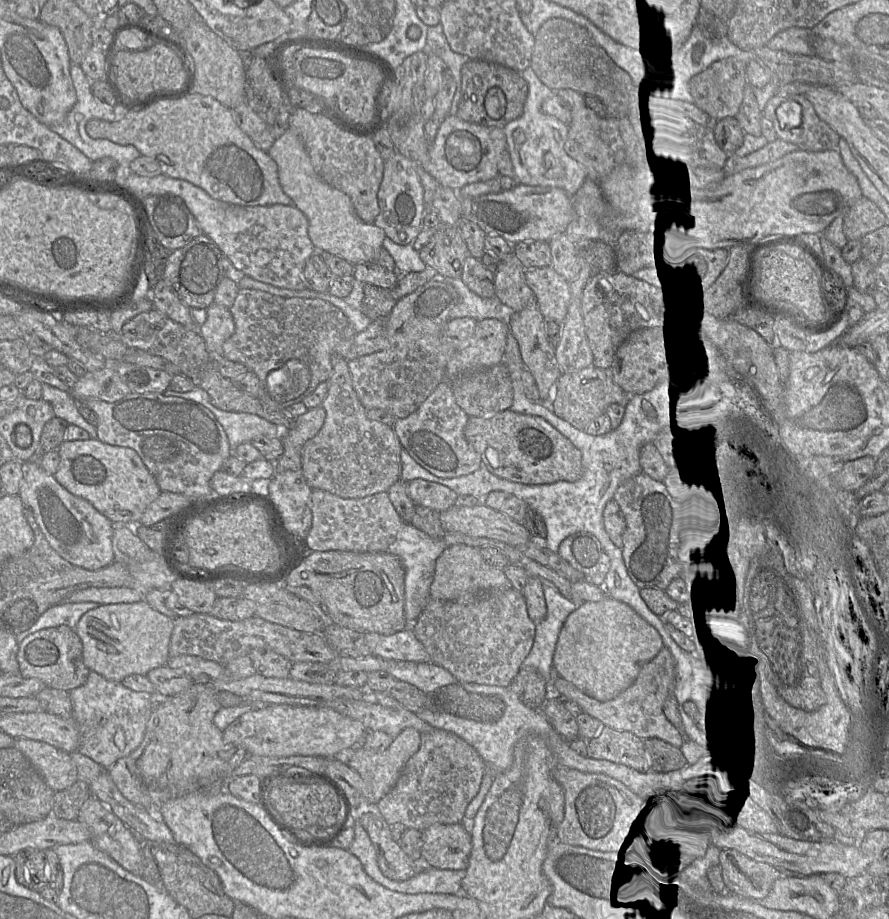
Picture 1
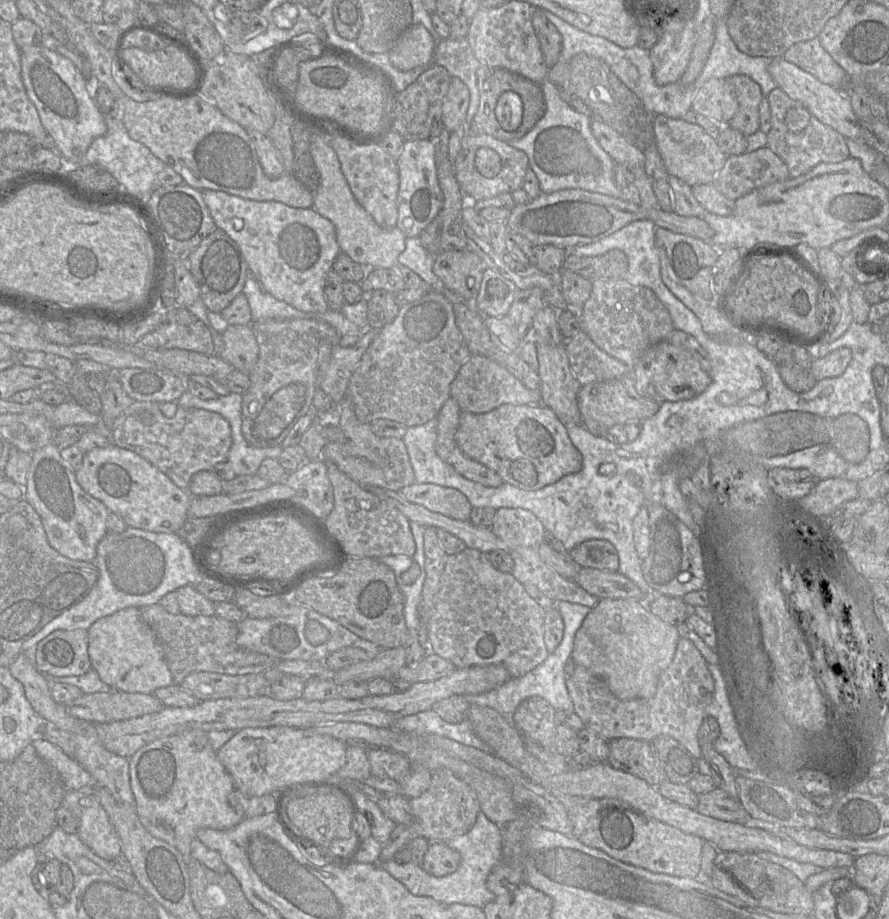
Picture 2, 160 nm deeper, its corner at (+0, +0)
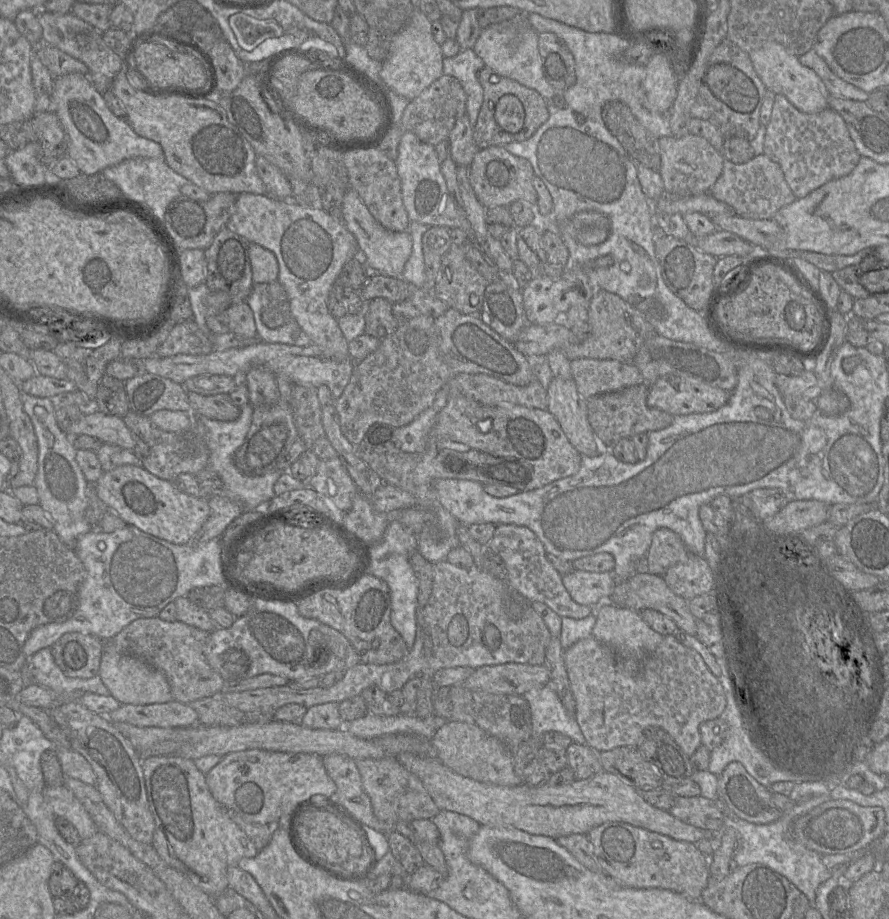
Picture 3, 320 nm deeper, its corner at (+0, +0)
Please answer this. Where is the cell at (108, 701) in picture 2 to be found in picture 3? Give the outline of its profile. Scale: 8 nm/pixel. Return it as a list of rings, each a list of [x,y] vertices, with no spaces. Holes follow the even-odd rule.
[[[176,700],[148,705],[121,704],[107,715],[112,722],[125,722],[138,727],[190,727],[199,723],[197,712]]]

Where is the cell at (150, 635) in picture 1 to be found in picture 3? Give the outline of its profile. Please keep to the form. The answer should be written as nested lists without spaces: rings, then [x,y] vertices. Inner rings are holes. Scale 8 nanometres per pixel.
[[[104,641],[99,676],[110,695],[121,704],[148,705],[173,700],[170,685],[160,671],[139,658],[118,653],[110,641]]]

